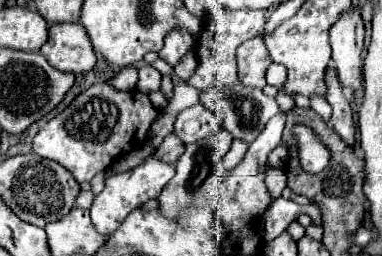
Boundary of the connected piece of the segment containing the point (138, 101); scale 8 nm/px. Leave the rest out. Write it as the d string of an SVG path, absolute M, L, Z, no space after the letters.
M99 82L81 92L61 114L51 118L37 132L37 136L33 138L33 152L65 166L77 182L91 182L95 174L107 170L113 160L133 148L137 132L141 142L157 116L157 108L153 104L149 108L149 98L145 100L143 94L121 92L105 82Z

